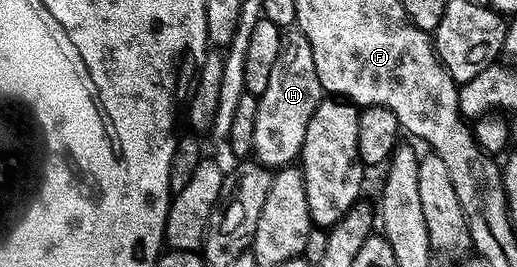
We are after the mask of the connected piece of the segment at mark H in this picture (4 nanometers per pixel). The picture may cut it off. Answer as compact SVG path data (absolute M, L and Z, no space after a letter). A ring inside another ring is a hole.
M291 31L283 39L276 66L272 66L272 79L268 81L268 90L264 90L264 94L258 97L253 159L271 170L293 165L302 155L308 122L312 114L316 114L316 106L323 98L320 78L316 78L312 46L301 32Z

